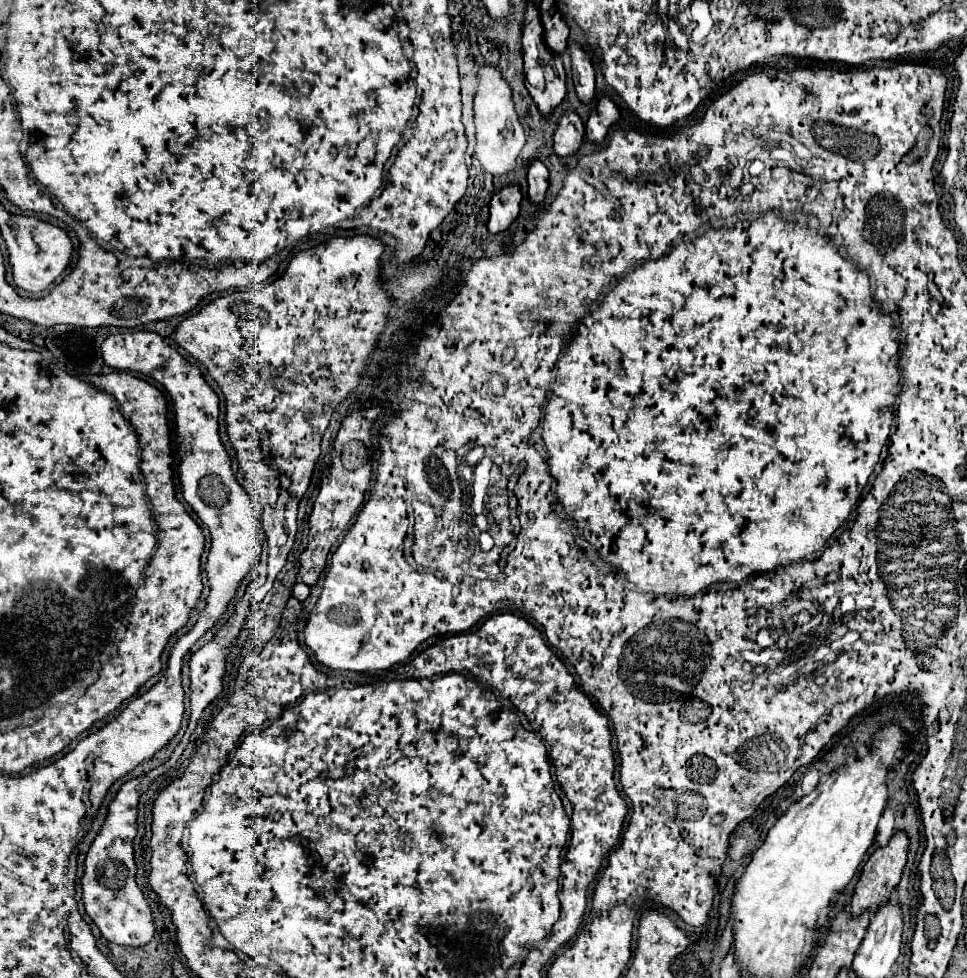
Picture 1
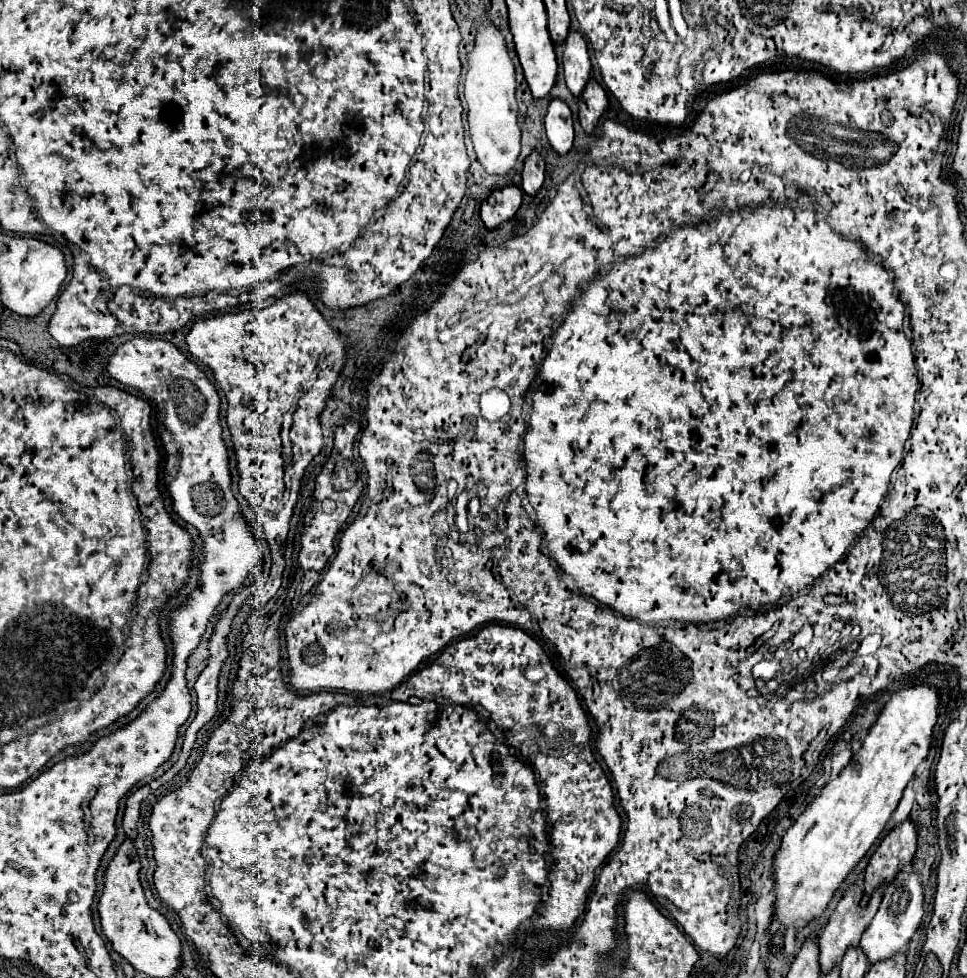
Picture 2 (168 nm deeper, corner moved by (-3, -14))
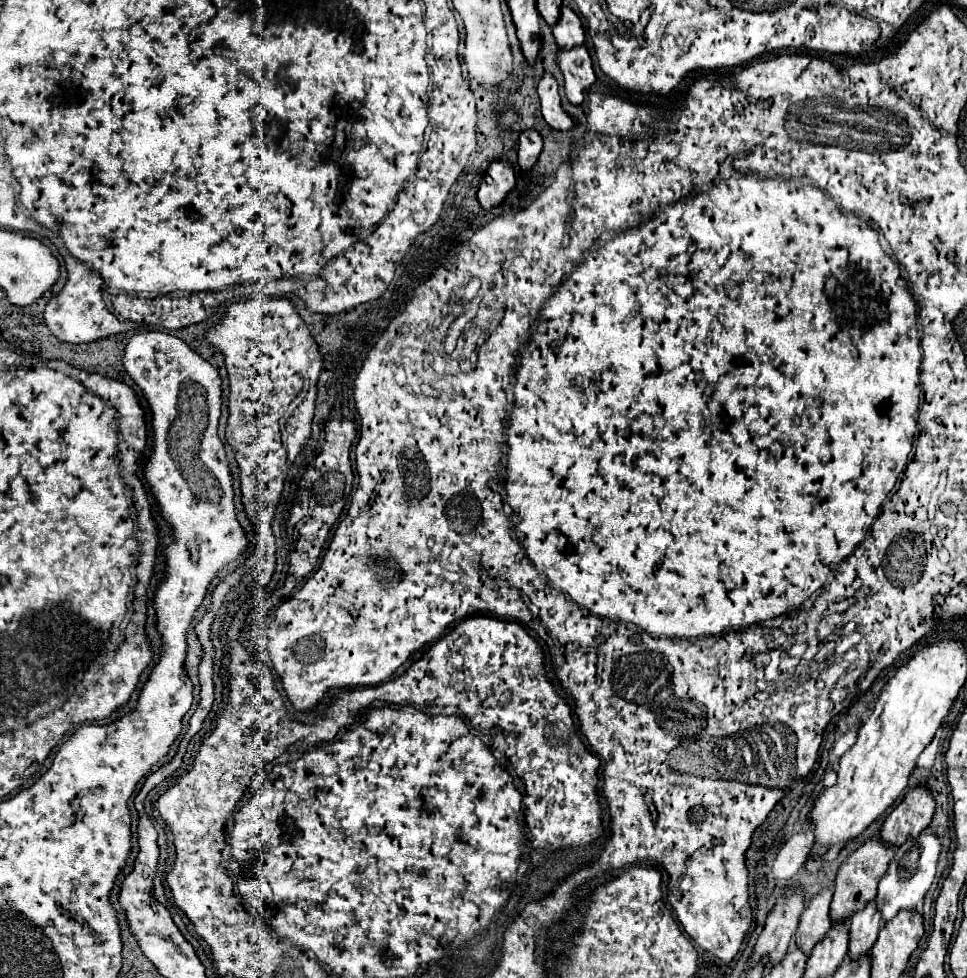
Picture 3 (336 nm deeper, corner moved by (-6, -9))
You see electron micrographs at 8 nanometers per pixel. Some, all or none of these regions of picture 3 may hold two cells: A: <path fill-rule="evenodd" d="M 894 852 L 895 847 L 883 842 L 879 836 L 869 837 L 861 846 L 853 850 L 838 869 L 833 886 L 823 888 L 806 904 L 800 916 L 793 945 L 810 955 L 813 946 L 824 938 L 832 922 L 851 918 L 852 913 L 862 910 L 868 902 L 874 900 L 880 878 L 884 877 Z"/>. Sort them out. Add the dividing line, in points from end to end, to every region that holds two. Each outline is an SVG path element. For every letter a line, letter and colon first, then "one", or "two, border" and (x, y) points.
A: two, border (832, 886), (832, 897), (829, 905), (829, 917), (832, 921)

